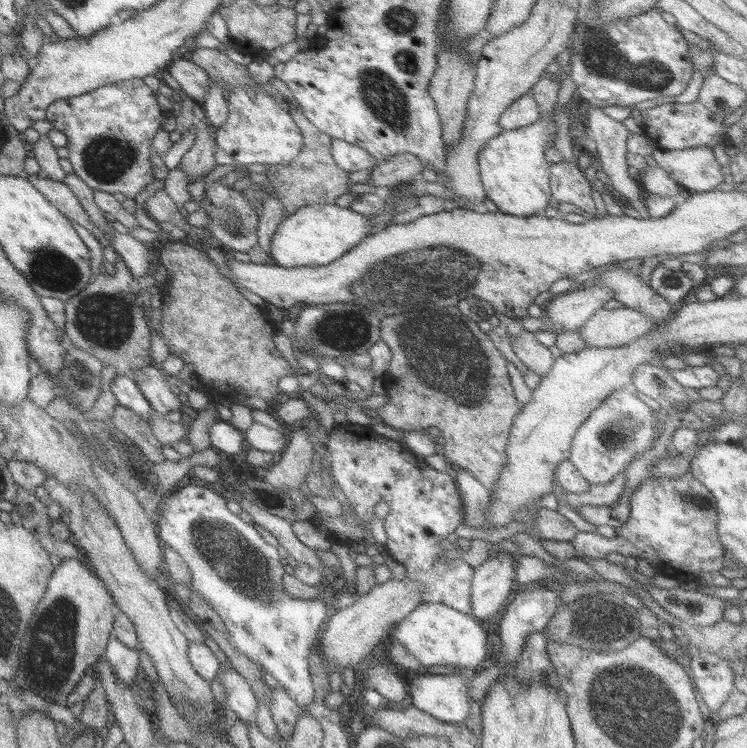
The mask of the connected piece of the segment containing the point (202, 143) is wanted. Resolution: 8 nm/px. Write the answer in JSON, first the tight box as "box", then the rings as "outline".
{"box":[176,118,216,184],"outline":[[[205,118],[197,122],[194,143],[187,152],[184,152],[176,164],[176,167],[185,174],[188,184],[195,183],[195,179],[204,177],[216,166],[213,160],[216,156],[214,155],[215,144],[211,134],[209,134],[209,128],[213,127],[207,123]]]}

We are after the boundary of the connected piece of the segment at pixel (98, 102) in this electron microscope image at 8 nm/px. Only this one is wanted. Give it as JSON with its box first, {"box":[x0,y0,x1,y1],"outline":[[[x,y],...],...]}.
{"box":[44,79,163,200],"outline":[[[132,79],[56,100],[45,110],[44,120],[65,135],[67,162],[92,192],[121,193],[126,199],[134,200],[154,180],[149,147],[153,135],[160,130],[163,114],[157,105],[156,93],[141,79]]]}

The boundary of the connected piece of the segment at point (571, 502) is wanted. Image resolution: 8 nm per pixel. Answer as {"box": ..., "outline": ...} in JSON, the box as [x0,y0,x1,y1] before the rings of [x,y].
{"box":[563,474,624,512],"outline":[[[618,474],[605,484],[591,485],[585,492],[582,492],[581,494],[566,492],[563,497],[565,498],[569,507],[576,512],[576,508],[581,505],[610,505],[620,497],[623,489],[624,476],[622,474]]]}

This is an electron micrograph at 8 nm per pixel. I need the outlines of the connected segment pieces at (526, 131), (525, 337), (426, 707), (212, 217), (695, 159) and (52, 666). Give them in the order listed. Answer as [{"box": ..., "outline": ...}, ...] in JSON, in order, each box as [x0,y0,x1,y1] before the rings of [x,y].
[{"box":[478,108,556,217],"outline":[[[553,108],[553,112],[545,115],[545,117],[539,116],[539,119],[530,126],[496,134],[493,138],[486,140],[486,143],[478,152],[480,184],[485,197],[497,206],[499,212],[518,217],[544,216],[543,209],[548,206],[547,201],[550,199],[548,172],[550,163],[545,161],[543,151],[547,148],[551,138],[553,138],[554,124],[556,122],[554,119],[555,109]]]},{"box":[508,332,554,377],"outline":[[[523,332],[517,337],[509,335],[508,339],[512,351],[524,367],[535,372],[539,377],[545,376],[549,372],[554,358],[548,348],[535,340],[533,334]]]},{"box":[407,676,470,724],"outline":[[[419,676],[409,688],[407,703],[439,722],[463,724],[470,703],[467,689],[459,676]]]},{"box":[198,180,258,253],"outline":[[[218,180],[204,189],[203,199],[199,201],[198,205],[199,209],[207,211],[209,218],[208,224],[202,228],[217,242],[217,246],[227,252],[247,253],[255,244],[258,244],[258,238],[256,237],[258,213],[251,208],[251,205],[243,199],[239,192],[227,189]]]},{"box":[650,147,725,194],"outline":[[[653,147],[650,155],[655,164],[681,187],[684,194],[709,192],[725,181],[719,171],[720,164],[709,147],[670,151]]]},{"box":[10,559,113,703],"outline":[[[75,559],[61,560],[49,576],[45,593],[37,604],[31,620],[27,623],[21,642],[19,643],[19,662],[17,672],[10,681],[17,682],[16,688],[29,690],[47,702],[63,703],[65,697],[75,684],[83,678],[86,670],[93,669],[99,657],[103,655],[108,637],[111,635],[113,622],[113,600],[107,587],[93,575],[87,564],[81,565]]]}]

